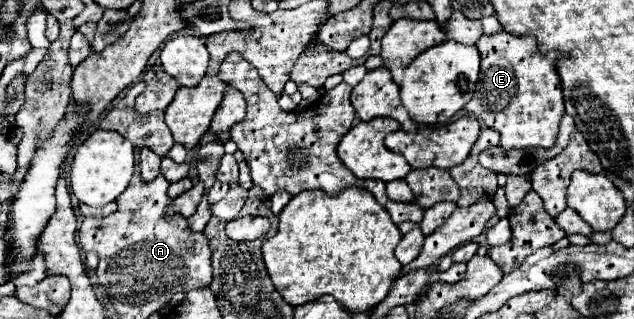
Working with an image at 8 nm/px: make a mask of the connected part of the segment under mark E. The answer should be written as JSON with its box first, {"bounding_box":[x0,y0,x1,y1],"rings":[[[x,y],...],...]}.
{"bounding_box":[466,31,564,149],"rings":[[[498,31],[482,35],[476,43],[482,63],[480,79],[474,97],[466,103],[466,111],[482,125],[500,131],[504,149],[524,147],[552,147],[558,133],[558,123],[564,115],[562,87],[556,73],[556,51],[542,55],[532,35],[510,35]]]}

